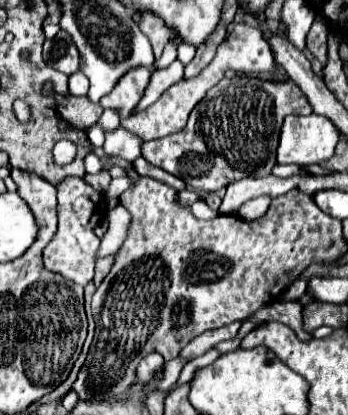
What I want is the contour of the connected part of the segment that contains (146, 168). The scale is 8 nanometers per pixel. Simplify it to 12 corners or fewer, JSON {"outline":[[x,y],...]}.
{"outline":[[143,157],[133,163],[133,169],[143,177],[163,181],[179,189],[185,189],[179,177],[143,161]]}

